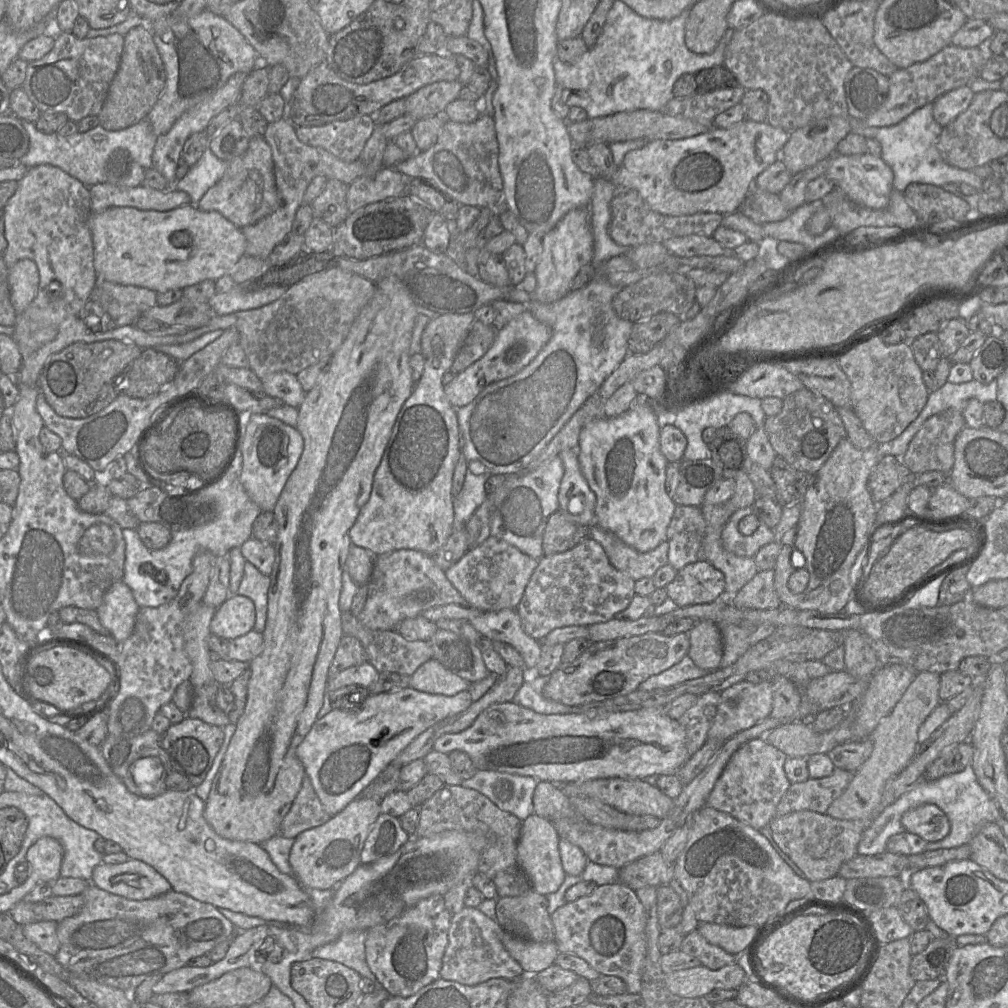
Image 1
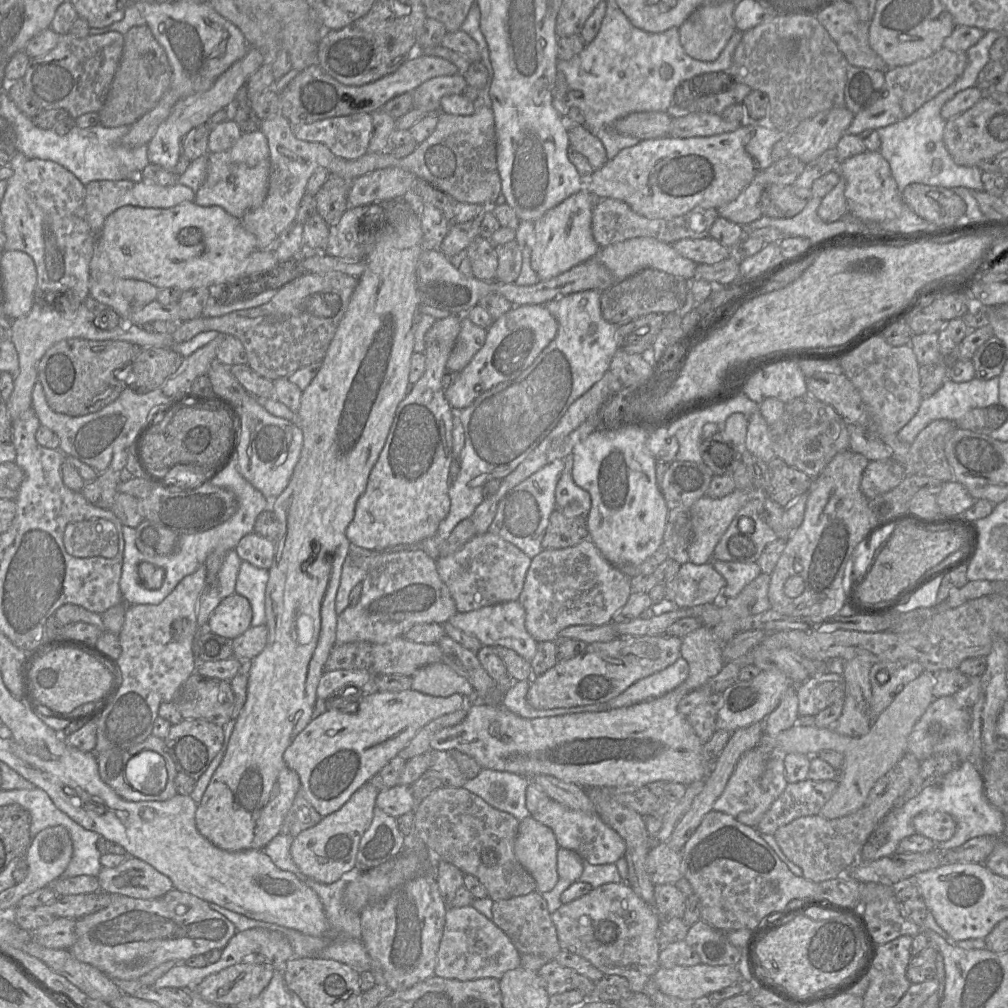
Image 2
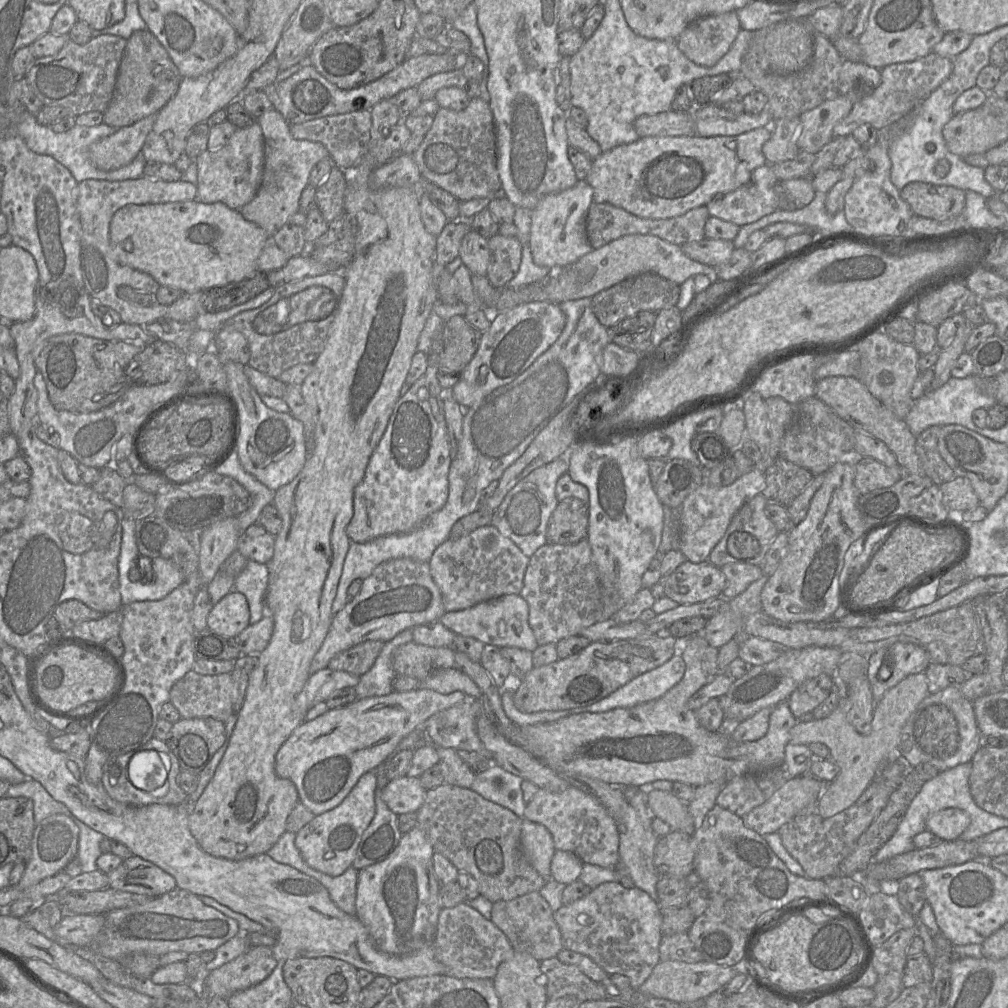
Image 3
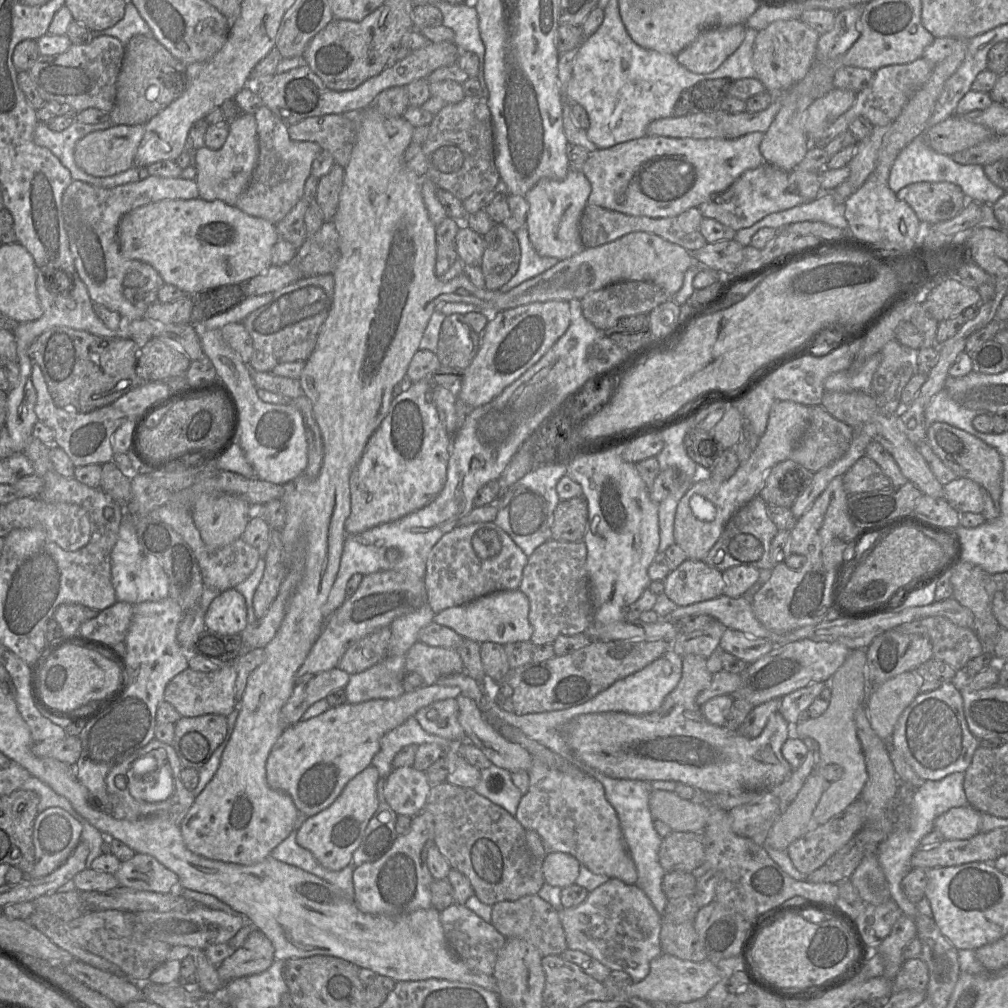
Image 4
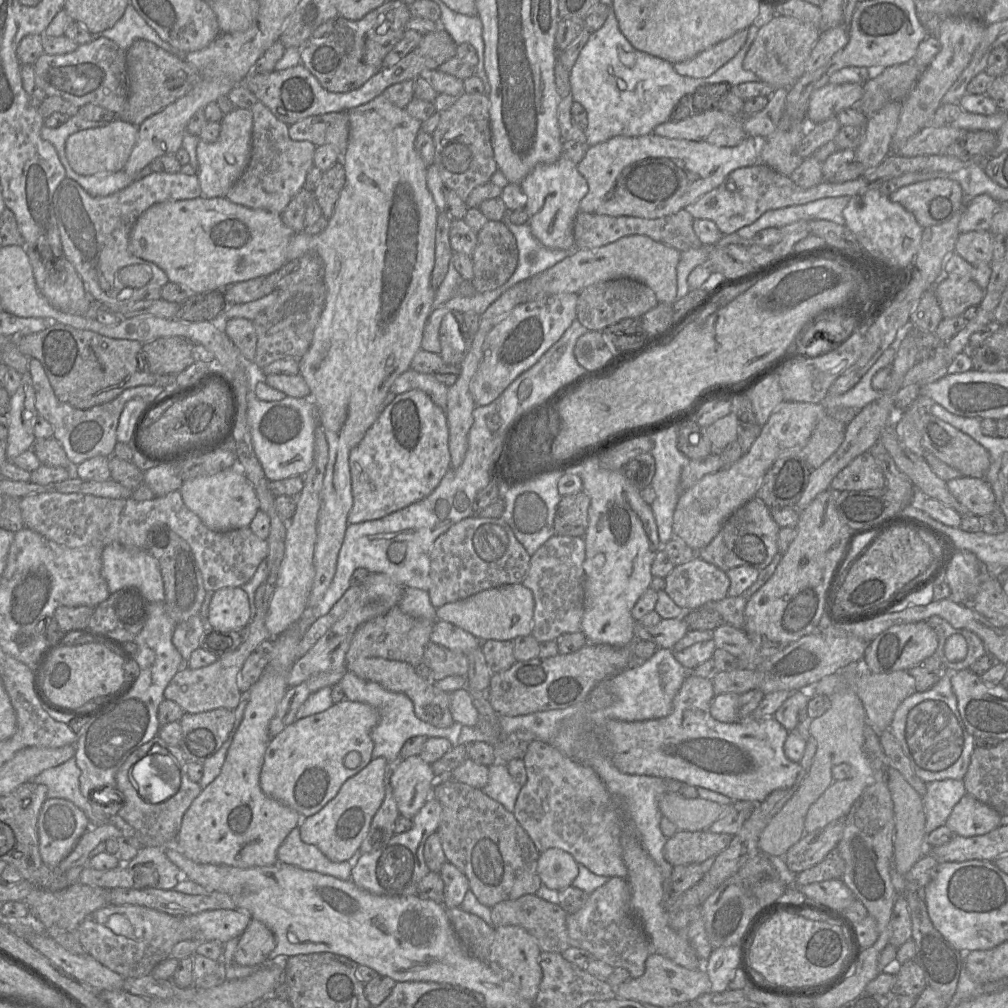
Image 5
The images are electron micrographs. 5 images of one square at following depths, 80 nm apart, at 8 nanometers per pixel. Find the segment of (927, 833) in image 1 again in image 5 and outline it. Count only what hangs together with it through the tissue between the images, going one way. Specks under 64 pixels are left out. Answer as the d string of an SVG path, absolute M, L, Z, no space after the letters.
M966 793L954 806L945 826L955 836L974 837L993 831L1000 822L1001 815L997 811Z

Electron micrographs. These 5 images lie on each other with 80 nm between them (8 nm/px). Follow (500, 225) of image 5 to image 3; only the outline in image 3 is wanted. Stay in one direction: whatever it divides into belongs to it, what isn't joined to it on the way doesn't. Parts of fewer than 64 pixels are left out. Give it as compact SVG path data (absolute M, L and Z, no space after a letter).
M497 233L488 239L490 261L487 279L496 289L505 288L520 267L522 245L517 237L506 237Z

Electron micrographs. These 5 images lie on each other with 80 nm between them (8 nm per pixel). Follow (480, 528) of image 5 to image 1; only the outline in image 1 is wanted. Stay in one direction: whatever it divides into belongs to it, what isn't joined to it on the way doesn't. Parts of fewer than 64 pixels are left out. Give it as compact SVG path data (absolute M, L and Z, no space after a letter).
M490 535L482 544L469 549L445 575L473 607L480 611L499 611L517 608L537 565L538 560Z

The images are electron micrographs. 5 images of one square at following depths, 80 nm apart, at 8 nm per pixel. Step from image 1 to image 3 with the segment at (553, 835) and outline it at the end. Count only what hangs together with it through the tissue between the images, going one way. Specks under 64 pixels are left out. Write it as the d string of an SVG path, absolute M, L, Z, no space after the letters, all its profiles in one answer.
M522 817L521 848L524 856L544 878L551 878L551 860L555 853L553 838L548 829Z

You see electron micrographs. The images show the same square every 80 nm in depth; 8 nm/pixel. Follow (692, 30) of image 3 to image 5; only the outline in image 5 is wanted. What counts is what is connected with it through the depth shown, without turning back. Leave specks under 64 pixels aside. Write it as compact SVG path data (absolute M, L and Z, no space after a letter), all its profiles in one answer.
M748 28L718 42L691 59L673 64L675 71L693 78L708 77L733 58L746 42Z

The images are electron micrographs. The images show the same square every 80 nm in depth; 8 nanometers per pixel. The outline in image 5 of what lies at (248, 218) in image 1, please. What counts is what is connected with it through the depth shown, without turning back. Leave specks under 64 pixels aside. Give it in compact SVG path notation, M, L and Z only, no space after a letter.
M235 108L220 121L220 134L213 143L199 141L197 145L198 177L201 197L225 198L245 171L251 156L253 115L251 110Z

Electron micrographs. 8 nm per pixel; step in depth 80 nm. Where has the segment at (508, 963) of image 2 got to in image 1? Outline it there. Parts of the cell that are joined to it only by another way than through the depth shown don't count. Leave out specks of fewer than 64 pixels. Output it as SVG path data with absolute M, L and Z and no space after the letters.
M464 907L453 914L439 977L474 986L496 978L514 981L525 975L520 964L504 948L501 942L503 931L497 921L491 920L477 908Z

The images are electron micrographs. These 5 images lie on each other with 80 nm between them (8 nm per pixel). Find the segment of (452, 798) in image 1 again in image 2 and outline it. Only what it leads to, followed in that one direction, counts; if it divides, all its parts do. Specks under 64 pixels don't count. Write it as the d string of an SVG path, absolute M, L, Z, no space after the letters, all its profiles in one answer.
M441 786L417 803L414 836L423 841L435 859L455 865L465 875L476 877L494 902L527 895L536 891L532 875L518 862L514 843L520 821L512 814L498 810L464 787Z

